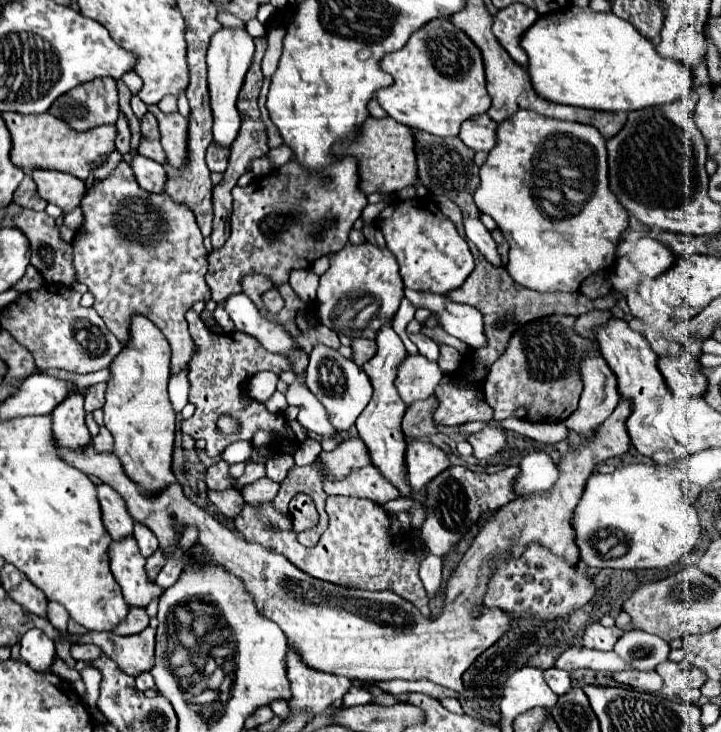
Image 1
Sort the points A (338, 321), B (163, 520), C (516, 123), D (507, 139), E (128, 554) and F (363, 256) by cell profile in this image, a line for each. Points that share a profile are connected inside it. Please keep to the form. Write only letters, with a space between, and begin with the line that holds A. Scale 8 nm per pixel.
A F
B
C D
E

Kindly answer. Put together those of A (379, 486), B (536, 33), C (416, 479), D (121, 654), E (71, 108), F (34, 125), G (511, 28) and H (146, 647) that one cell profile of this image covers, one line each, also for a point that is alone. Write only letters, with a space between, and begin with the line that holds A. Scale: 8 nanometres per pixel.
A
B
C
D H
E
F
G

